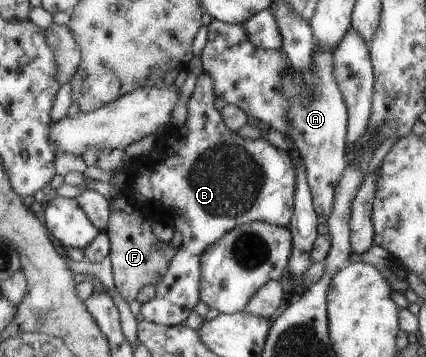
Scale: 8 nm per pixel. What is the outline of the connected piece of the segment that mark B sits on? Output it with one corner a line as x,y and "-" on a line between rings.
199,74
195,84
195,88
191,97
189,98
186,107
187,107
187,118
182,126
172,127
170,125
165,126
165,130
161,134
156,136
156,142
151,148
151,151
146,156
141,156
137,158
130,158
129,162
125,166
127,170
127,182
125,182
125,187
123,188
126,196
138,206
143,214
148,217
151,222
161,222
169,227
173,228
173,232
178,232
181,235
181,245
177,248
177,252
171,256
171,262
167,266
167,270
159,276
159,280
155,282
155,294
147,303
143,303
139,314
141,318
151,324
159,324
165,326
173,325
182,325
189,313
192,311
192,308
199,302
199,256
201,252
204,252
209,244
213,244
215,240
221,239
221,236
225,235
225,232
231,230
239,224
246,224
247,222
259,221
265,222
271,225
283,226
288,228
292,220
292,207
293,200
295,199
295,181
296,181
296,172
293,172
293,164
289,160
289,156
281,150
277,150
275,146
271,146
264,139
258,140
243,140
239,138
238,134
233,134
229,132
224,120
221,120
219,112
215,110
213,106
215,102
215,96
213,96
213,88
211,88
211,78
207,74

